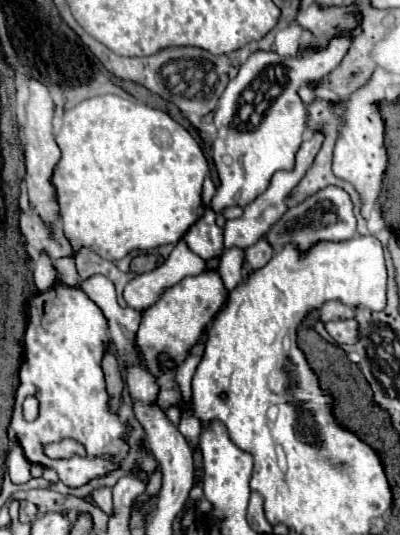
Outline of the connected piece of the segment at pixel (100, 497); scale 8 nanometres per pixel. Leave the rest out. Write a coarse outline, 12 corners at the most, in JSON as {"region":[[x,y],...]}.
{"region":[[96,488],[91,493],[96,504],[112,514],[112,488]]}

